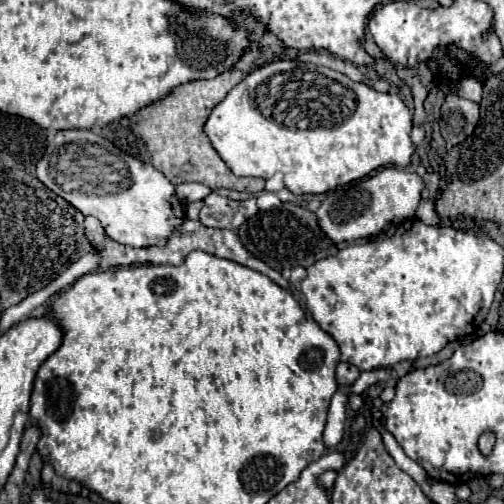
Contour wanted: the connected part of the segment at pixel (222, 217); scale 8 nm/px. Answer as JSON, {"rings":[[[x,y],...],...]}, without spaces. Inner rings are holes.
{"rings":[[[210,193],[200,209],[200,223],[216,229],[238,229],[246,219],[258,213],[256,199],[232,201],[218,193]]]}

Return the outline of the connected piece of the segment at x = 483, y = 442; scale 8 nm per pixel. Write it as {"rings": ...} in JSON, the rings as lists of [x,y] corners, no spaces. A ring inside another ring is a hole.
{"rings":[[[484,431],[484,433],[482,433],[482,437],[480,437],[480,441],[478,441],[478,445],[480,445],[480,451],[482,451],[484,455],[492,453],[492,449],[494,449],[494,443],[496,443],[496,435],[494,435],[492,431]]]}

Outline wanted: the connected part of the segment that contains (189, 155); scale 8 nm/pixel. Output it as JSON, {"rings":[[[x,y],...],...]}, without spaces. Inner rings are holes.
{"rings":[[[230,69],[214,79],[208,81],[192,81],[172,91],[172,95],[156,101],[154,105],[138,111],[132,117],[124,117],[120,121],[114,121],[102,129],[102,135],[110,139],[120,149],[126,149],[132,157],[138,157],[144,163],[154,165],[164,177],[178,185],[196,181],[202,185],[208,185],[212,191],[216,189],[236,189],[236,191],[248,191],[248,193],[260,193],[264,191],[264,179],[256,177],[236,177],[228,165],[224,165],[222,157],[212,149],[212,143],[208,141],[208,135],[204,133],[204,121],[208,119],[208,113],[230,93],[232,87],[236,87],[246,73],[238,69]]]}

